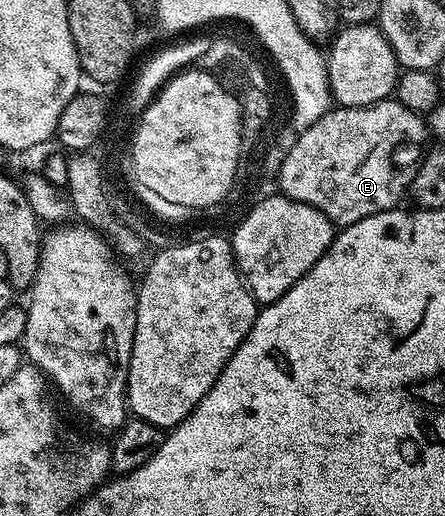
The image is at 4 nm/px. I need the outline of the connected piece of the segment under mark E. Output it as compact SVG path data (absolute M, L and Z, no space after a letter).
M395 100L375 102L369 106L341 106L329 109L318 121L310 124L310 128L297 133L296 143L288 151L279 170L279 193L295 202L318 208L318 212L325 214L340 228L358 220L366 220L366 216L374 216L397 205L396 198L392 195L392 153L403 142L408 146L423 147L429 134L425 119L410 112L410 108Z

